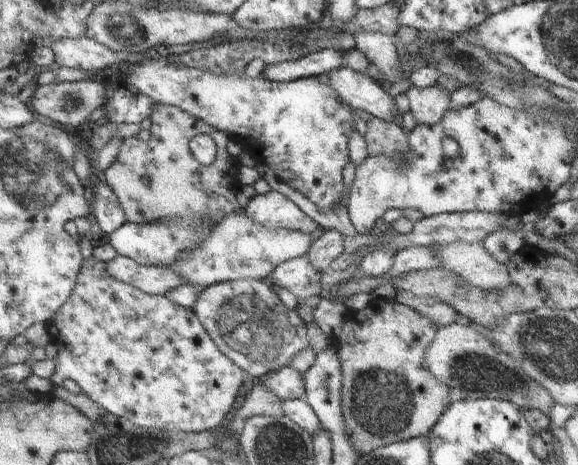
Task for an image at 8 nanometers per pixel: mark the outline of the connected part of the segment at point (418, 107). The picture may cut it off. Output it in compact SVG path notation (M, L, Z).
M437 84L428 88L413 86L407 91L407 97L416 124L422 125L438 123L438 119L447 111L450 101L450 93Z

